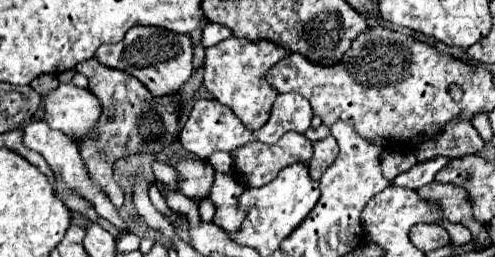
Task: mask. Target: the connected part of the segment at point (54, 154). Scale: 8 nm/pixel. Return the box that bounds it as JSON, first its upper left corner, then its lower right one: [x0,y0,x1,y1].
[25,121,127,231]

